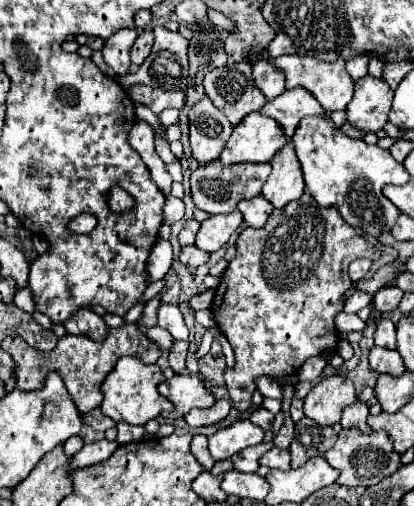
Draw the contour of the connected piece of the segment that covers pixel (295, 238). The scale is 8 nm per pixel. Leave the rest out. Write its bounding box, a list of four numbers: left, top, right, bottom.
[211,192,381,412]

